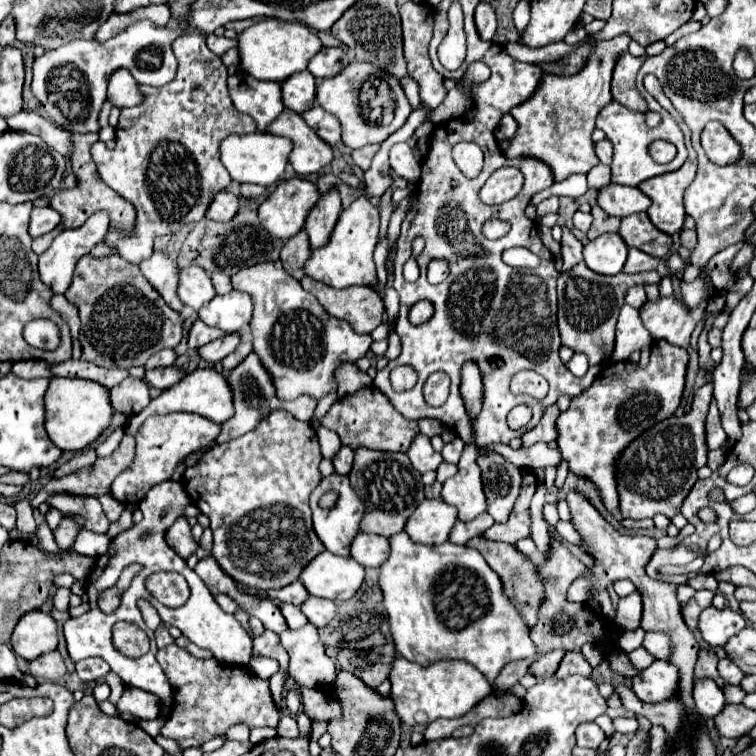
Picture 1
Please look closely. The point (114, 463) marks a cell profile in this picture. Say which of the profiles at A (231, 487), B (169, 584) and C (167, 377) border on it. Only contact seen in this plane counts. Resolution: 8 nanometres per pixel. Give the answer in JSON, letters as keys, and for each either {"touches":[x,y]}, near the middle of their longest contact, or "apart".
{"A":"apart","B":"apart","C":"apart"}

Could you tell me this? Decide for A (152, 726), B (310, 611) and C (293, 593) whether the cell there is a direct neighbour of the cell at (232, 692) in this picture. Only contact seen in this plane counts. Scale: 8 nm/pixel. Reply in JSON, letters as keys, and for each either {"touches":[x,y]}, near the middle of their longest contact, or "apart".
{"A":{"touches":[163,725]},"B":"apart","C":"apart"}

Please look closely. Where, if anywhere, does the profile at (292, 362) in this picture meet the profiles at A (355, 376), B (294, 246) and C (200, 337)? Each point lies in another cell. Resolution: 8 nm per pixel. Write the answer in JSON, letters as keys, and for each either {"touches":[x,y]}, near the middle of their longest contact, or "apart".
{"A":{"touches":[335,371]},"B":{"touches":[287,273]},"C":"apart"}

